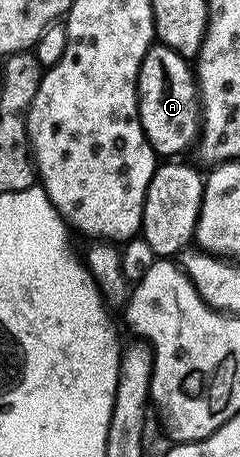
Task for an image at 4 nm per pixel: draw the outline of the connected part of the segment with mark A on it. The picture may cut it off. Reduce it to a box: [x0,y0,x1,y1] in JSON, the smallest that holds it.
[137,43,201,159]

